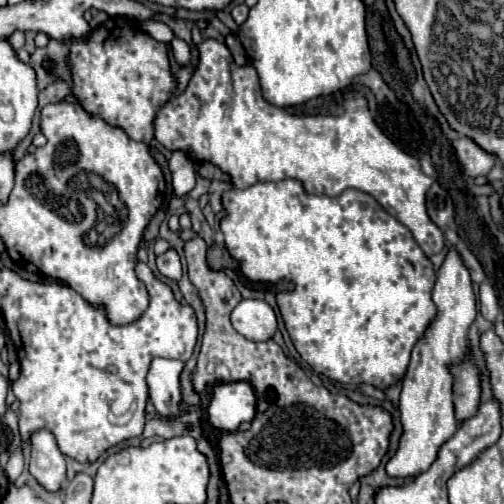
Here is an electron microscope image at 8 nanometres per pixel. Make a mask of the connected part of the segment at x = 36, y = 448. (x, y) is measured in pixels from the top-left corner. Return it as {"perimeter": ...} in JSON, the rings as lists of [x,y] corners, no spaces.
{"perimeter":[[[40,430],[32,436],[32,458],[30,458],[30,474],[46,492],[62,490],[66,482],[66,462],[62,452],[58,450],[56,438],[48,430]]]}

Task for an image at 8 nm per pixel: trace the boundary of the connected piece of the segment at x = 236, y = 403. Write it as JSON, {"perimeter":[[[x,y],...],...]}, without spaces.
{"perimeter":[[[248,382],[216,384],[208,406],[208,422],[220,432],[246,426],[256,414],[256,394]]]}

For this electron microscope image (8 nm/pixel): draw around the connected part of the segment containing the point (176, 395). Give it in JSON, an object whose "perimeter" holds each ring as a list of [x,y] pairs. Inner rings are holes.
{"perimeter":[[[156,358],[150,364],[146,384],[148,396],[160,416],[180,414],[180,384],[178,376],[184,368],[184,362],[172,358]]]}

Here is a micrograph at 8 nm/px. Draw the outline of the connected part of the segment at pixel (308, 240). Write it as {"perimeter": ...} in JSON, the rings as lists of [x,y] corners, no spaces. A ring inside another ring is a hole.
{"perimeter":[[[280,180],[280,182],[258,182],[254,186],[248,186],[244,190],[240,188],[230,188],[222,194],[222,206],[226,210],[226,216],[220,220],[220,230],[224,234],[224,242],[226,248],[230,252],[232,258],[238,260],[242,274],[252,280],[252,282],[266,282],[266,284],[276,284],[280,280],[290,280],[294,282],[294,292],[282,292],[276,296],[284,326],[288,330],[288,336],[296,348],[296,352],[300,354],[300,358],[304,362],[310,364],[310,368],[322,376],[328,376],[336,382],[344,382],[344,384],[372,384],[380,390],[390,388],[392,384],[400,382],[406,374],[408,362],[410,362],[410,352],[414,348],[414,344],[424,336],[426,328],[432,324],[432,320],[436,318],[438,310],[436,304],[432,302],[432,288],[436,282],[436,272],[434,272],[434,264],[430,262],[430,258],[424,254],[424,250],[416,244],[416,240],[412,238],[412,232],[400,224],[396,218],[392,218],[388,212],[384,212],[384,208],[366,192],[360,190],[344,190],[340,196],[330,198],[330,196],[310,196],[304,192],[302,182],[300,180]]]}

